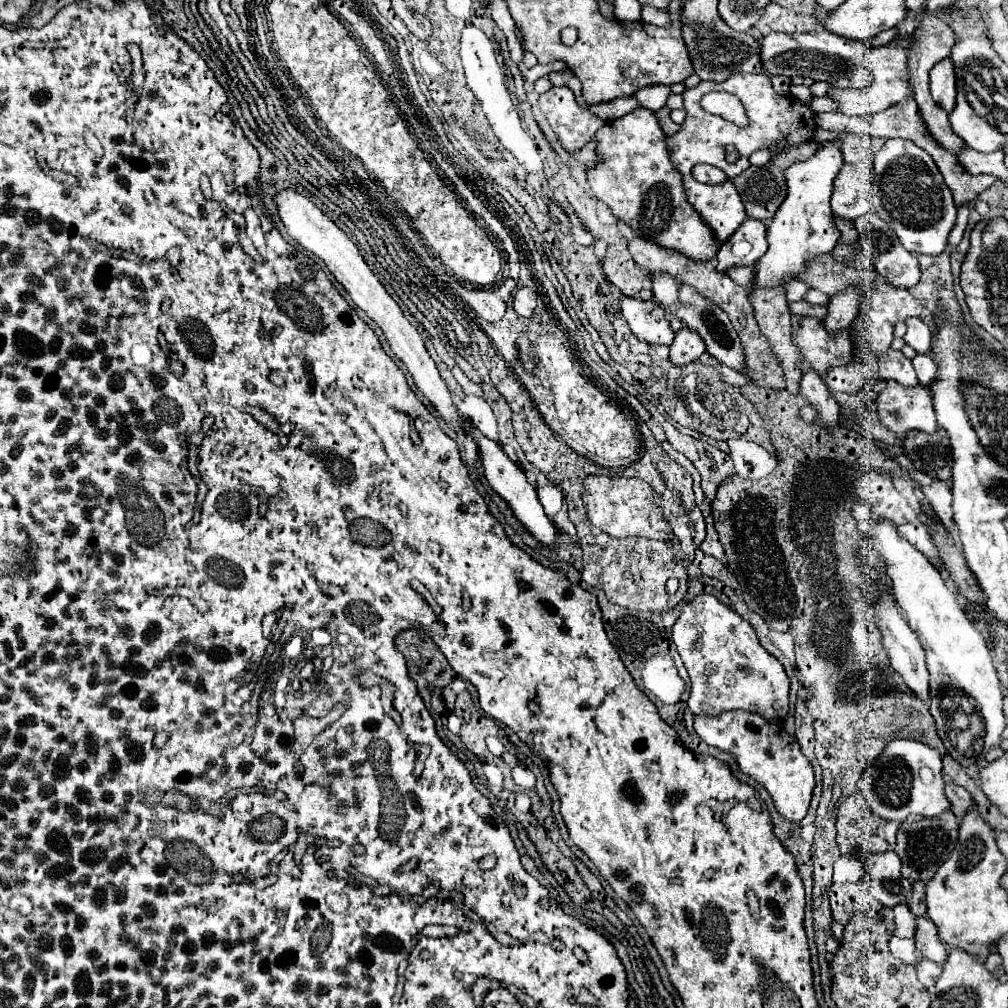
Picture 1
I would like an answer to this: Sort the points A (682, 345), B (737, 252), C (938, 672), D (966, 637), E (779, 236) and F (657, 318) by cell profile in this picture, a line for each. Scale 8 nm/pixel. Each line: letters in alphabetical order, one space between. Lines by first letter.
A
B
C D
E
F

